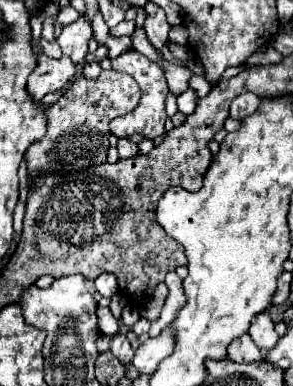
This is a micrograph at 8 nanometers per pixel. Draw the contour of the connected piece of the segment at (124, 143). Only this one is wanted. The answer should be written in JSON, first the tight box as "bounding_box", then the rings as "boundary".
{"bounding_box":[117,140,139,158],"boundary":[[[119,140],[117,142],[117,150],[119,150],[119,156],[121,158],[129,158],[129,156],[135,156],[139,152],[137,144],[131,142],[131,140]]]}

